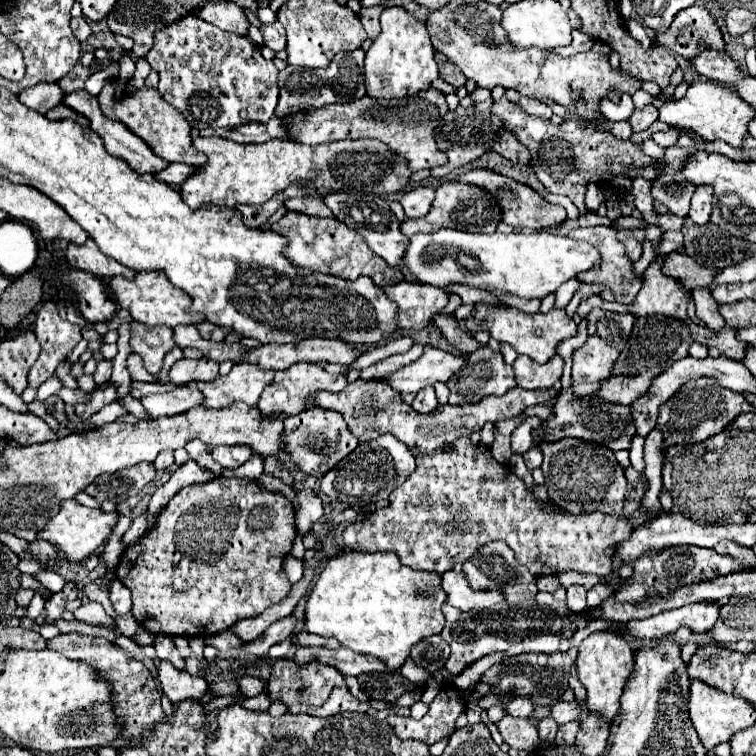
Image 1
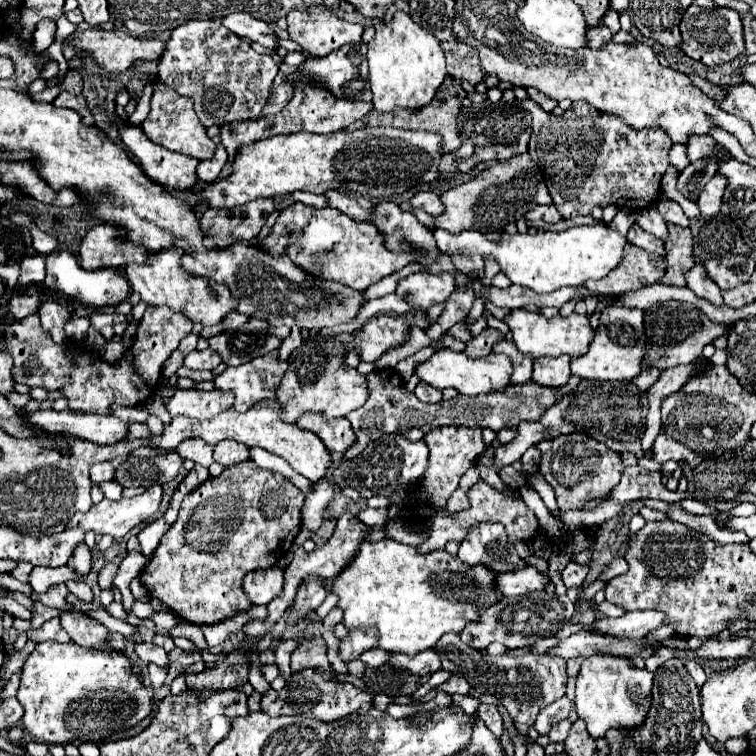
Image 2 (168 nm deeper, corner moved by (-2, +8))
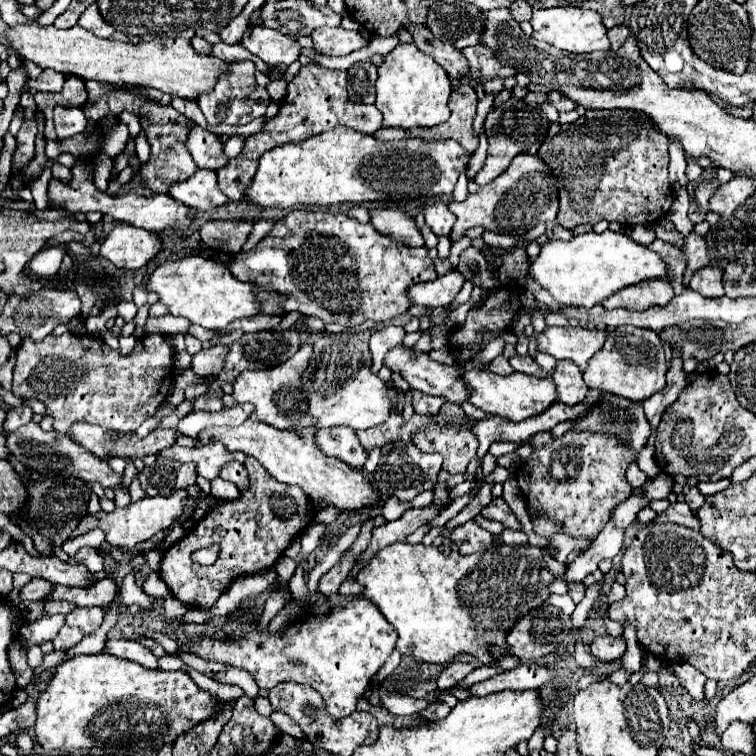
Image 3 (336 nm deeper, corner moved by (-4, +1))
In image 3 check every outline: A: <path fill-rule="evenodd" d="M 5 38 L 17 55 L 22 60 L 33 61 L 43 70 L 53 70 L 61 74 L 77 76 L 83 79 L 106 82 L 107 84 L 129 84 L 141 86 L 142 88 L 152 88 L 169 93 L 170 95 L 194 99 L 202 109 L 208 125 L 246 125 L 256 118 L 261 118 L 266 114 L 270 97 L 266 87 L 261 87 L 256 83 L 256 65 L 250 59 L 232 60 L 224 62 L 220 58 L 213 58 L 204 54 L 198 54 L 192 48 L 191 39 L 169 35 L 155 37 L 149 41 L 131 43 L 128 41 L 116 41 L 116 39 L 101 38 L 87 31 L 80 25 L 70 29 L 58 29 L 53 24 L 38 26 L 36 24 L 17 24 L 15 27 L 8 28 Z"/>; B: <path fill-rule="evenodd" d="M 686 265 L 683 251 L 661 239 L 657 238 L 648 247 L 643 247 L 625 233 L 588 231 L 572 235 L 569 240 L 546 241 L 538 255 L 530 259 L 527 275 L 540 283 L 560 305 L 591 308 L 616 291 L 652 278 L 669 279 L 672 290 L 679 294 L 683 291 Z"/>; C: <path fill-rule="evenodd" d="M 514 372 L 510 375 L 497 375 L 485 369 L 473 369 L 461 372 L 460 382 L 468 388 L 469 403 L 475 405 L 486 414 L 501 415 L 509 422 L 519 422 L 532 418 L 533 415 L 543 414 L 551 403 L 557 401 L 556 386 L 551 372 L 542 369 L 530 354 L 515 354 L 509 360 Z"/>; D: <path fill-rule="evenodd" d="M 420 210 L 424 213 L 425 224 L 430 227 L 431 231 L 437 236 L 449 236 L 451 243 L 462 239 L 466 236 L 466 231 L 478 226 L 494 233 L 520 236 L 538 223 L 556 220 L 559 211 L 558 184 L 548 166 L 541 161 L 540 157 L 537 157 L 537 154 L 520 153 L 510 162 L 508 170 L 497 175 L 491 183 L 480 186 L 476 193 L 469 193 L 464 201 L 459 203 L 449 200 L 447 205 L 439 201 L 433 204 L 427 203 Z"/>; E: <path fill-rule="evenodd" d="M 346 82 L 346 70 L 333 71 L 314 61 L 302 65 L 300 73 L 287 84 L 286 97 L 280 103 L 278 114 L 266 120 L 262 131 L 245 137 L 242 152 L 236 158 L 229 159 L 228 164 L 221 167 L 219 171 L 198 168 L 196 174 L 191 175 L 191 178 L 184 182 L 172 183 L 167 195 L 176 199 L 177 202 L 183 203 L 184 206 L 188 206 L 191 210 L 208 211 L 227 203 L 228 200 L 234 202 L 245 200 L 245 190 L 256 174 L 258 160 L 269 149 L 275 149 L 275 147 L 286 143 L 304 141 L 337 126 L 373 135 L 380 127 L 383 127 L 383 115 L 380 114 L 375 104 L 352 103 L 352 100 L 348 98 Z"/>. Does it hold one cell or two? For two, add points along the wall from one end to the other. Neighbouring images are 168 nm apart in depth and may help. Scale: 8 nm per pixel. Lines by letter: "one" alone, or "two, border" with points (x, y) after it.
A: two, border (225, 62), (224, 70), (216, 78), (212, 89), (201, 93), (195, 99)
B: two, border (646, 247), (654, 251), (661, 258), (669, 278)
C: two, border (514, 370), (533, 376), (550, 376)
D: two, border (447, 205), (447, 208), (454, 215), (454, 222), (449, 235)
E: two, border (216, 172), (217, 186), (228, 199)

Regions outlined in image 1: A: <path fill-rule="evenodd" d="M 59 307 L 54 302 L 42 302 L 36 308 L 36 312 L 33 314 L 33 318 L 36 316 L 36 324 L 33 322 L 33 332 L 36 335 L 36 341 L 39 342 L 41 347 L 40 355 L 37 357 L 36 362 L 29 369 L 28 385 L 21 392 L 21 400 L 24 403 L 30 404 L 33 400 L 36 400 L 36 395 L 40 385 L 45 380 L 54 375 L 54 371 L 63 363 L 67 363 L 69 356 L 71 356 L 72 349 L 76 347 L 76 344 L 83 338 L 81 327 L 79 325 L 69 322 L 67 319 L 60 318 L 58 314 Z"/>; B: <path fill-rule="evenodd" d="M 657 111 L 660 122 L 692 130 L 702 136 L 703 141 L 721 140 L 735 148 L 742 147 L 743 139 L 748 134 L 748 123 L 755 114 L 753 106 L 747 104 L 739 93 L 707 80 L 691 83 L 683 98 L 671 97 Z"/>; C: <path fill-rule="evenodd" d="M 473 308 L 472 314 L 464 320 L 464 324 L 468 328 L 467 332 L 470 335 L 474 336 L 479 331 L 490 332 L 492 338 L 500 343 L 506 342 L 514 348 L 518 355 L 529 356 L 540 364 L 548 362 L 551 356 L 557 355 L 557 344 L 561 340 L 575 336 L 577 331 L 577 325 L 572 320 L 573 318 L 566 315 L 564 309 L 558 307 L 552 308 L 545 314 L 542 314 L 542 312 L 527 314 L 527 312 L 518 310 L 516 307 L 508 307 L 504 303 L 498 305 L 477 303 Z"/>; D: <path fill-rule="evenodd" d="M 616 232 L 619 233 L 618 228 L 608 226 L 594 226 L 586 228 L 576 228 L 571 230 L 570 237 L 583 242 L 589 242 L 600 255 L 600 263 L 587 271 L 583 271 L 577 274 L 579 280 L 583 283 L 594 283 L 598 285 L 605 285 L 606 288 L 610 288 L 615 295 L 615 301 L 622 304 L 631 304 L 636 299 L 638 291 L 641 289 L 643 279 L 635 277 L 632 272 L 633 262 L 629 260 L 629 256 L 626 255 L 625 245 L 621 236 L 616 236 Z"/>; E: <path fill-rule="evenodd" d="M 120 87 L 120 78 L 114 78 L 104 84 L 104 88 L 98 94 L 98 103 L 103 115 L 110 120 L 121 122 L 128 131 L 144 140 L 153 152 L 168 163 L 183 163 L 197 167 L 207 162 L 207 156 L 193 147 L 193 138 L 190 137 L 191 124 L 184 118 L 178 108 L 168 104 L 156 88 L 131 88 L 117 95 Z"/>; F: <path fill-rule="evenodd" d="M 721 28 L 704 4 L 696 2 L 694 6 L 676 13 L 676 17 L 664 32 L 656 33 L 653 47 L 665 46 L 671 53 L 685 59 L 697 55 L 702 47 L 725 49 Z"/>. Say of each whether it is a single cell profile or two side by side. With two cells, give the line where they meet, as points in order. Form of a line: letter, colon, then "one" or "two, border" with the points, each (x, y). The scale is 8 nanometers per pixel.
A: one
B: one
C: one
D: one
E: one
F: one

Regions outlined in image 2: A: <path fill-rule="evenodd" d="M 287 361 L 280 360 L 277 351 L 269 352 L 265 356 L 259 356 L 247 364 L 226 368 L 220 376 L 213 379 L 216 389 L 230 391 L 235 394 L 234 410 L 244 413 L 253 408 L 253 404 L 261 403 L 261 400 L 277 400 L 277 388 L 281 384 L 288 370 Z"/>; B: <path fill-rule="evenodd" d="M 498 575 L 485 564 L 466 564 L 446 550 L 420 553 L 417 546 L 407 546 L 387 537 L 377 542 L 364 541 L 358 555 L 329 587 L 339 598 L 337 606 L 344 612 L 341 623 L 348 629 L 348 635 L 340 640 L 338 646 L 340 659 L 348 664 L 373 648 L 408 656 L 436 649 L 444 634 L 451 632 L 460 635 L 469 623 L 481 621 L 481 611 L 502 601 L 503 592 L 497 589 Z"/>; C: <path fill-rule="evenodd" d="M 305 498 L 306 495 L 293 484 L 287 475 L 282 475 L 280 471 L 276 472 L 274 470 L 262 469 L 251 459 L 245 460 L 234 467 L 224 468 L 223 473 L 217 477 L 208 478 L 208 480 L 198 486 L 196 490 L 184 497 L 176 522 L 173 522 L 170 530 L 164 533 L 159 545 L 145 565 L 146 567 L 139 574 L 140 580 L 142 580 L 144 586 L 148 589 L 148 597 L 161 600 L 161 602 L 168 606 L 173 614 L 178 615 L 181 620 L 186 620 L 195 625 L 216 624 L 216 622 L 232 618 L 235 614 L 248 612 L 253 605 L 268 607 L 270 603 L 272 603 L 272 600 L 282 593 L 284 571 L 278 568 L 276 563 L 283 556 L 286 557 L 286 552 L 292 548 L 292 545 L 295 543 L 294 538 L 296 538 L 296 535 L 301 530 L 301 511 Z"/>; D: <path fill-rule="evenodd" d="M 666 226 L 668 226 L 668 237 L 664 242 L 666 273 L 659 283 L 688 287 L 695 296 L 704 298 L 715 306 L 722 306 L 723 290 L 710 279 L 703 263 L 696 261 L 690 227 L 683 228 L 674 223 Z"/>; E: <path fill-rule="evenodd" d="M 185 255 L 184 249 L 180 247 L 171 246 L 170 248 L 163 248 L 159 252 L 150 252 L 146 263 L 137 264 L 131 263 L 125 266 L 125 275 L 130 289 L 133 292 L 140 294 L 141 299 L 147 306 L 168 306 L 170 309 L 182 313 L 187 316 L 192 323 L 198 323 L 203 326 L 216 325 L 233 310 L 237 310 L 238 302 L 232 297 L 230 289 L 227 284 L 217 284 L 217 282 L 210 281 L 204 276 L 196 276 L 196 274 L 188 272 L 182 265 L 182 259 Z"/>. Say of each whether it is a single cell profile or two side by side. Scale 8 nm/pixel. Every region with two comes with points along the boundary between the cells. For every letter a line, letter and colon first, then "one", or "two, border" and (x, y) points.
A: one
B: two, border (348, 629), (350, 627), (360, 626), (366, 628), (374, 626), (378, 632), (379, 647)
C: two, border (275, 566), (253, 569), (242, 579), (241, 588), (253, 604)
D: two, border (698, 262), (683, 275), (685, 286)
E: one

